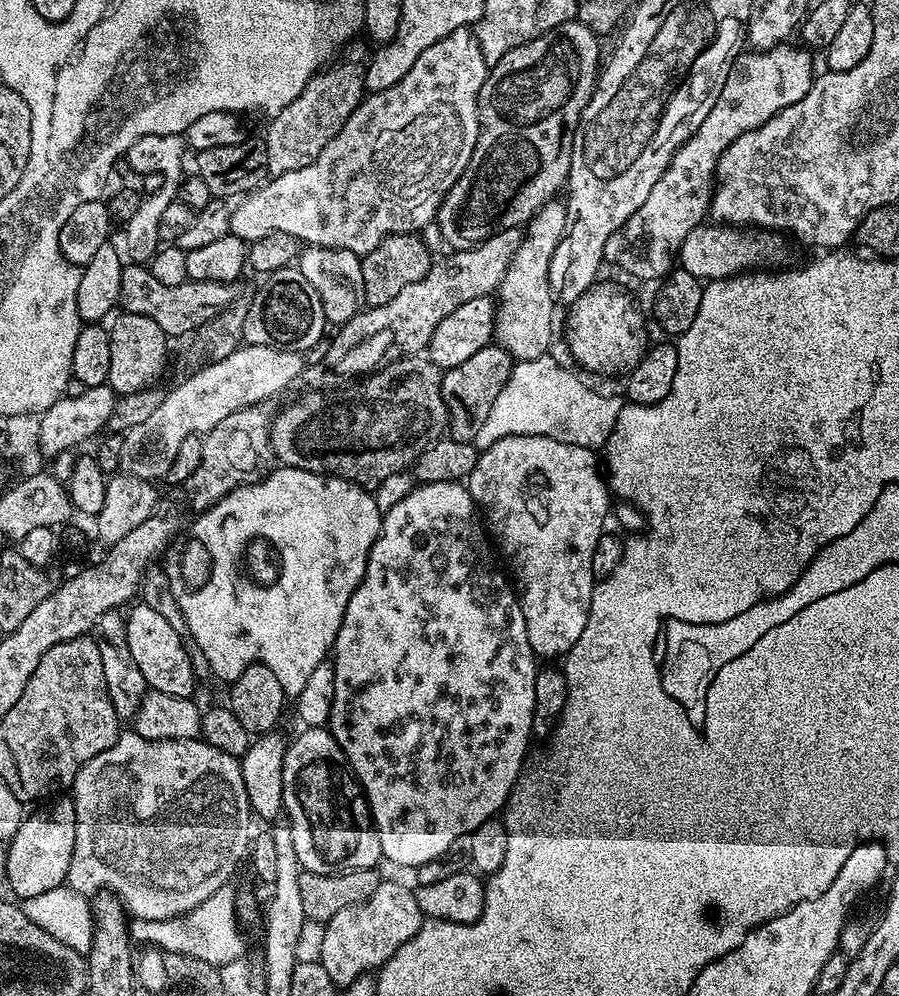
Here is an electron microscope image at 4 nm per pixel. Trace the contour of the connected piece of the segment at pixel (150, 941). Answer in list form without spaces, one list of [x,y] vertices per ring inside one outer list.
[[[227,884],[211,895],[198,909],[168,920],[138,920],[130,924],[132,938],[141,944],[162,948],[166,952],[182,953],[188,957],[197,957],[216,967],[224,966],[245,955],[244,938],[238,928],[239,917],[236,915],[237,889]]]

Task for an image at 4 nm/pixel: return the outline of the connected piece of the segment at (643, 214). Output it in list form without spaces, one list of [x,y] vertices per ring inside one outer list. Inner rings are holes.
[[[785,42],[773,48],[767,48],[765,52],[744,50],[744,53],[740,52],[735,57],[735,60],[729,64],[726,82],[715,93],[712,109],[710,114],[706,114],[702,126],[698,126],[695,134],[674,154],[662,178],[654,182],[654,190],[650,190],[650,198],[646,198],[646,202],[642,202],[642,206],[634,210],[632,217],[624,223],[624,227],[614,233],[610,242],[606,242],[604,259],[609,265],[612,263],[614,267],[621,268],[622,271],[629,272],[630,275],[637,276],[640,280],[657,279],[656,281],[659,281],[673,271],[674,257],[679,253],[686,234],[690,234],[690,230],[705,223],[709,215],[717,174],[716,165],[720,161],[720,156],[739,136],[762,127],[770,118],[786,110],[786,106],[794,106],[794,102],[806,98],[814,79],[813,53],[807,47],[799,47],[795,48],[792,42]]]

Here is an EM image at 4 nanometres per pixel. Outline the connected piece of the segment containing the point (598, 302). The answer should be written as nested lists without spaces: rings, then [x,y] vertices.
[[[591,284],[567,309],[568,321],[564,324],[564,336],[568,339],[568,348],[572,356],[588,372],[597,372],[600,376],[627,377],[629,372],[635,370],[640,359],[650,347],[648,328],[644,325],[644,316],[640,313],[638,305],[632,301],[632,296],[620,284]]]

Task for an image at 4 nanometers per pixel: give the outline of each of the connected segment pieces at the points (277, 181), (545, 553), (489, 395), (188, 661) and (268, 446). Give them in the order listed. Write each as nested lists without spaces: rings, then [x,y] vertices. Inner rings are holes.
[[[471,27],[454,30],[454,34],[446,34],[446,38],[434,42],[434,46],[426,46],[426,50],[422,50],[422,54],[418,54],[418,62],[414,62],[414,66],[410,66],[410,70],[403,75],[401,80],[394,82],[394,86],[381,92],[369,92],[365,95],[354,110],[354,114],[350,114],[350,118],[346,118],[342,130],[338,130],[338,134],[334,134],[334,138],[330,138],[330,142],[326,142],[326,150],[322,150],[322,154],[318,154],[318,158],[314,158],[314,162],[310,162],[310,166],[302,166],[302,170],[284,172],[281,176],[272,176],[248,192],[239,201],[241,204],[232,208],[231,235],[251,242],[258,238],[266,238],[266,234],[275,232],[294,234],[297,240],[308,246],[350,250],[354,255],[364,257],[388,235],[419,233],[420,228],[426,227],[427,224],[431,225],[435,221],[436,211],[440,208],[438,198],[442,198],[442,190],[450,190],[448,174],[444,174],[440,170],[440,166],[460,166],[460,162],[466,162],[466,150],[468,150],[470,142],[458,142],[456,128],[464,128],[464,126],[472,128],[472,102],[478,102],[478,98],[474,98],[474,92],[479,92],[478,84],[484,84],[488,77],[489,68],[482,68],[482,66],[489,66],[489,64],[482,62],[482,50],[478,46],[475,31]]]
[[[511,436],[483,449],[466,481],[487,531],[496,535],[512,567],[511,575],[519,589],[520,609],[526,618],[526,634],[537,658],[567,656],[574,642],[582,638],[582,630],[586,630],[594,587],[594,546],[598,546],[598,538],[606,532],[604,519],[608,516],[610,497],[609,481],[596,456],[591,448],[558,442],[549,436]]]
[[[489,346],[466,358],[462,366],[454,366],[443,373],[440,393],[450,417],[451,439],[475,441],[482,422],[486,422],[486,414],[490,414],[490,406],[494,406],[498,394],[502,394],[502,386],[506,386],[506,378],[510,378],[513,363],[507,350]]]
[[[140,602],[136,606],[132,613],[127,613],[124,625],[126,642],[130,642],[130,654],[134,654],[134,662],[138,662],[142,678],[146,678],[151,691],[181,698],[191,697],[198,673],[192,665],[192,652],[185,637],[180,636],[178,630],[174,630],[174,626],[170,626],[170,622],[166,622],[166,618],[162,618],[162,614],[158,614],[158,610],[149,604]]]
[[[267,403],[251,404],[249,408],[238,410],[234,414],[222,418],[214,430],[203,433],[202,462],[186,482],[179,485],[178,492],[184,499],[186,507],[192,514],[205,512],[212,508],[227,492],[233,492],[242,484],[257,484],[269,476],[277,463],[272,452],[272,418],[273,409],[268,409]]]

